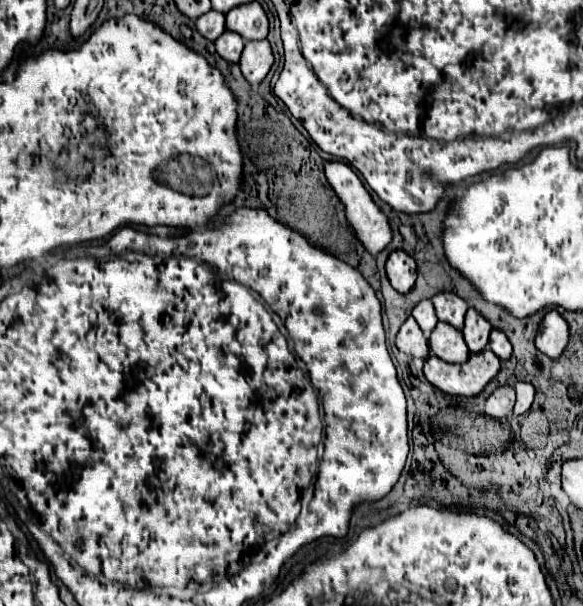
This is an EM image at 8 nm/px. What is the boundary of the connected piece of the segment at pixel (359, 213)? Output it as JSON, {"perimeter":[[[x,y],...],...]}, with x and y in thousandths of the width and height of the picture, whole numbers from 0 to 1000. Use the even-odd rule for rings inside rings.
{"perimeter":[[[559,266],[556,269],[556,285],[559,285],[563,302],[569,305],[569,312],[576,315],[576,322],[590,335],[597,368],[607,375],[611,391],[624,401],[624,408],[638,421],[648,421],[669,401],[669,391],[672,391],[672,381],[669,381],[669,371],[666,371],[662,355],[655,355],[655,348],[642,338],[635,318],[624,312],[624,305],[617,302],[614,289],[607,285],[607,279],[597,269],[590,269],[590,266]]]}

